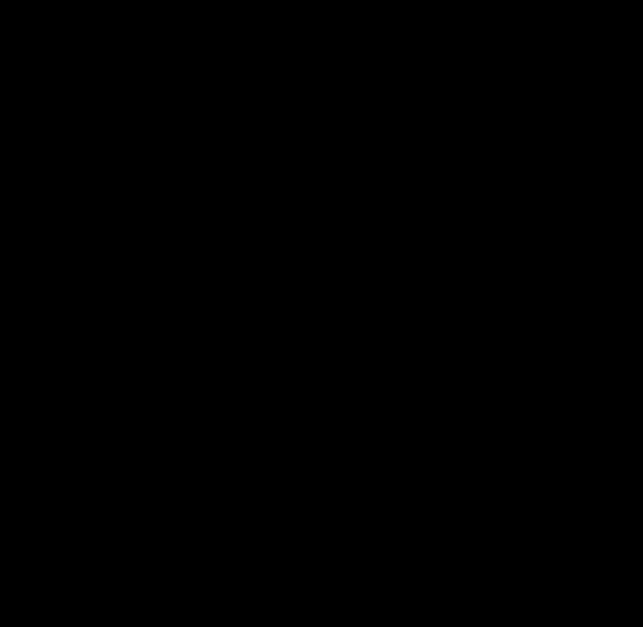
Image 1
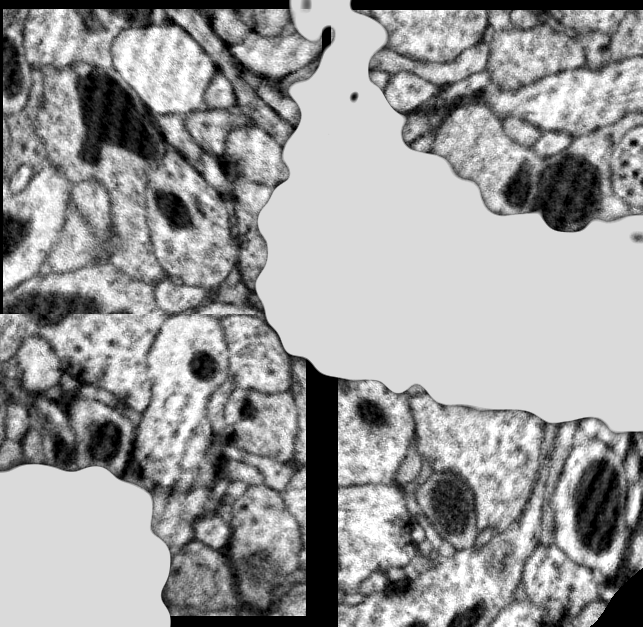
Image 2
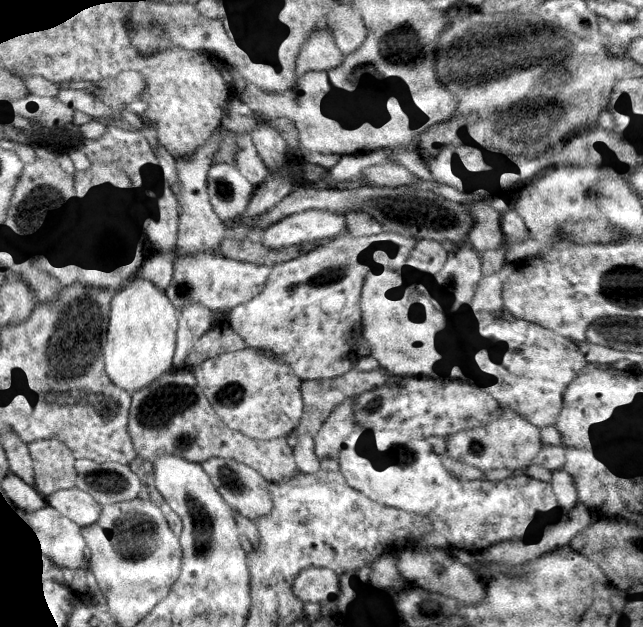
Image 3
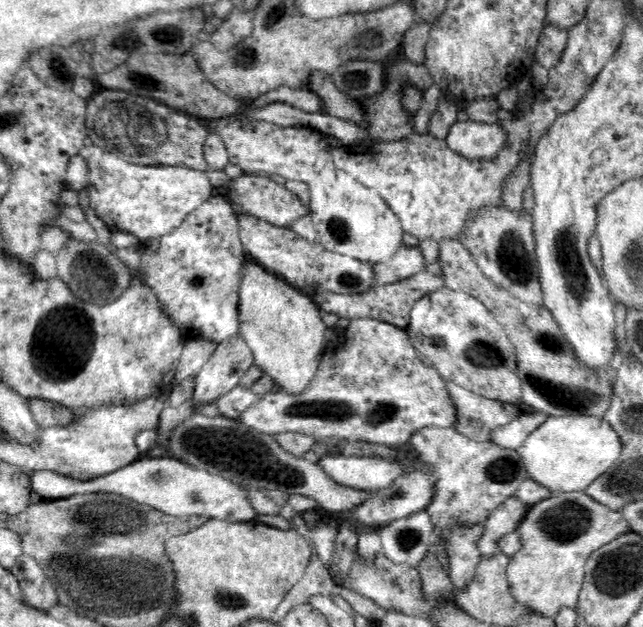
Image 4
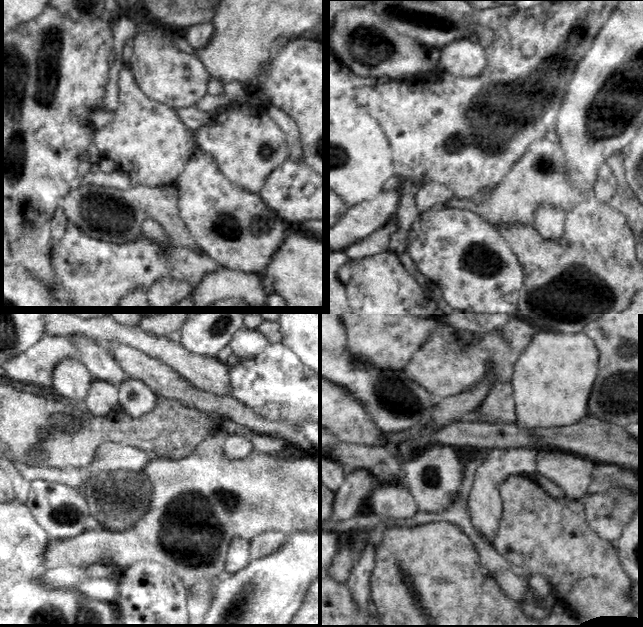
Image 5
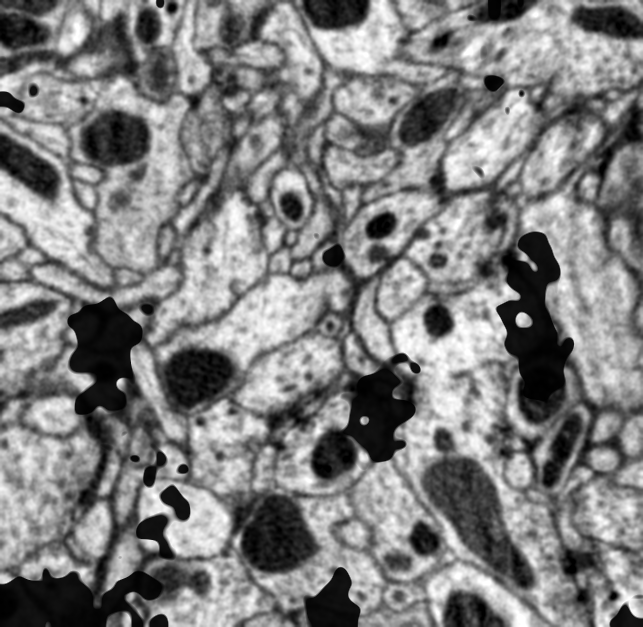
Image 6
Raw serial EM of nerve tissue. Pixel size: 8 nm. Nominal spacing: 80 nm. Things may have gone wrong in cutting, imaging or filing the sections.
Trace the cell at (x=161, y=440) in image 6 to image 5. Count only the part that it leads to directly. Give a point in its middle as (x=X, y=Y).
(x=500, y=407)

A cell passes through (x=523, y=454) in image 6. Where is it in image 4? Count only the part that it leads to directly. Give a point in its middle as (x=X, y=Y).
(x=475, y=140)

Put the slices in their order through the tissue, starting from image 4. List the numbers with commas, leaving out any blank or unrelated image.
4, 3, 2, 5, 6

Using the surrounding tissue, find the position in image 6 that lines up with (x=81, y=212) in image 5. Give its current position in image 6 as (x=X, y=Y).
(x=438, y=93)

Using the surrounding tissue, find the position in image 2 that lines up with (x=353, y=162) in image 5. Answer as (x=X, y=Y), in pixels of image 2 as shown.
(x=196, y=352)

